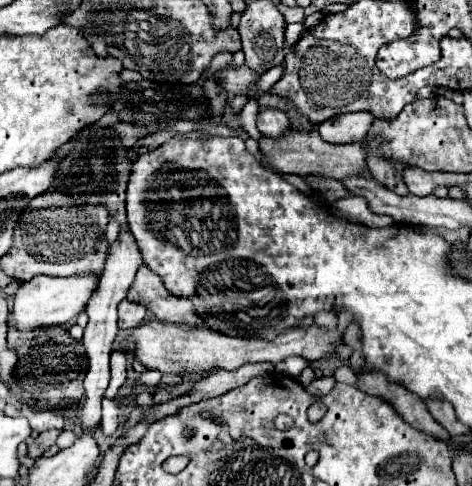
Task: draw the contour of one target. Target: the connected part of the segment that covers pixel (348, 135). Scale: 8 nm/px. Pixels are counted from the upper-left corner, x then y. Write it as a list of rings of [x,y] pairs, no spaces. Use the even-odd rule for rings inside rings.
[[[351,112],[329,118],[317,126],[317,132],[323,140],[333,144],[345,142],[361,142],[373,124],[371,112]]]

